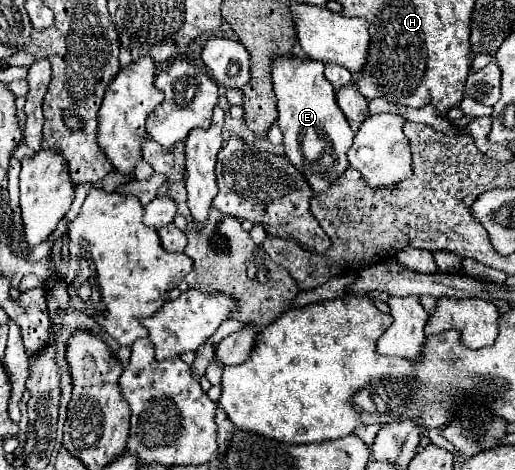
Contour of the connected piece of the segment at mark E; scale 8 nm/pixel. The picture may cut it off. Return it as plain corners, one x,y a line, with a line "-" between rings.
273,55
273,91
277,97
277,123
283,131
287,159
303,171
315,193
325,191
349,167
347,149
353,143
353,131
337,107
335,89
323,75
323,63
301,59
297,55

